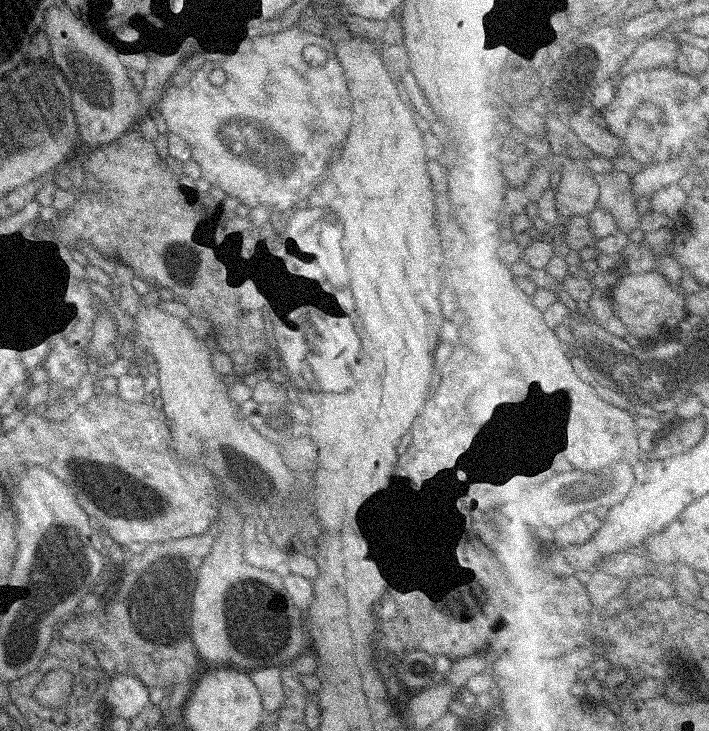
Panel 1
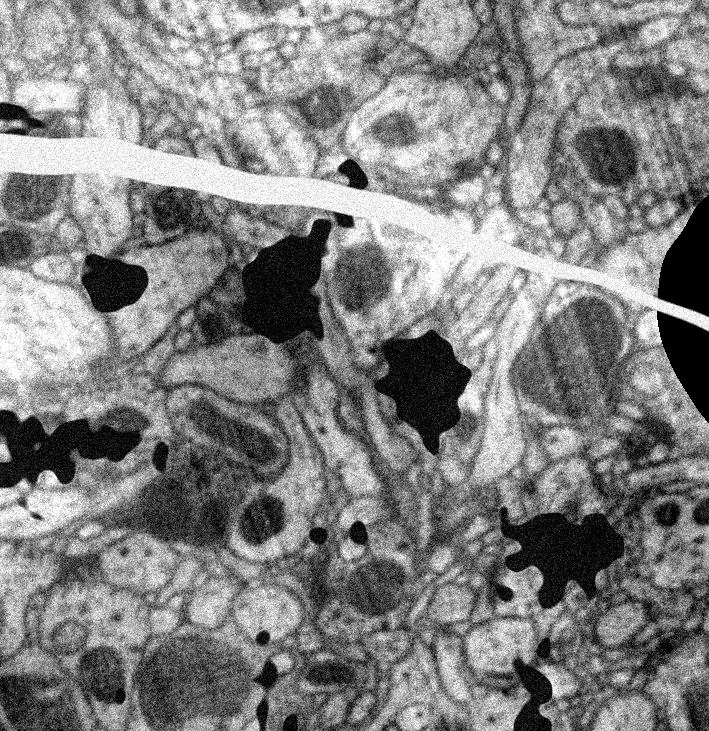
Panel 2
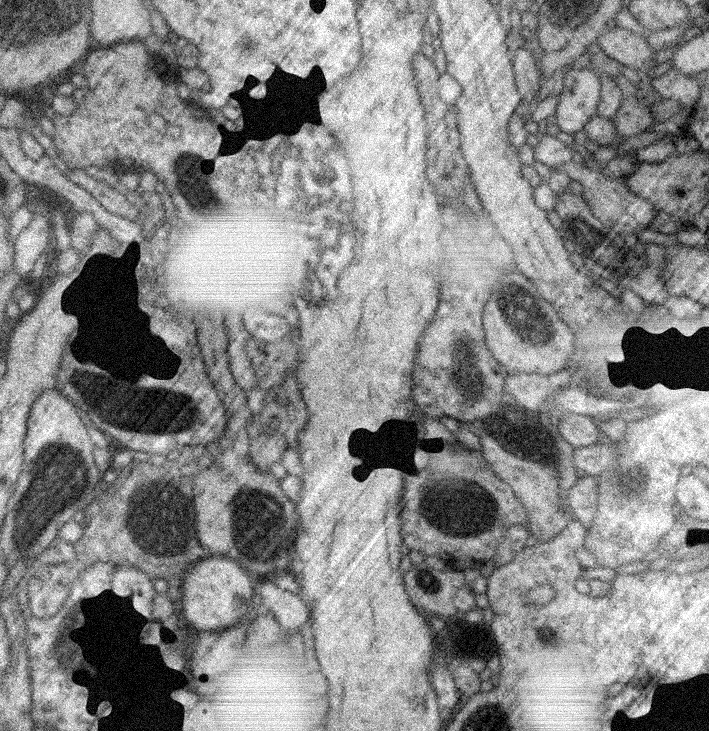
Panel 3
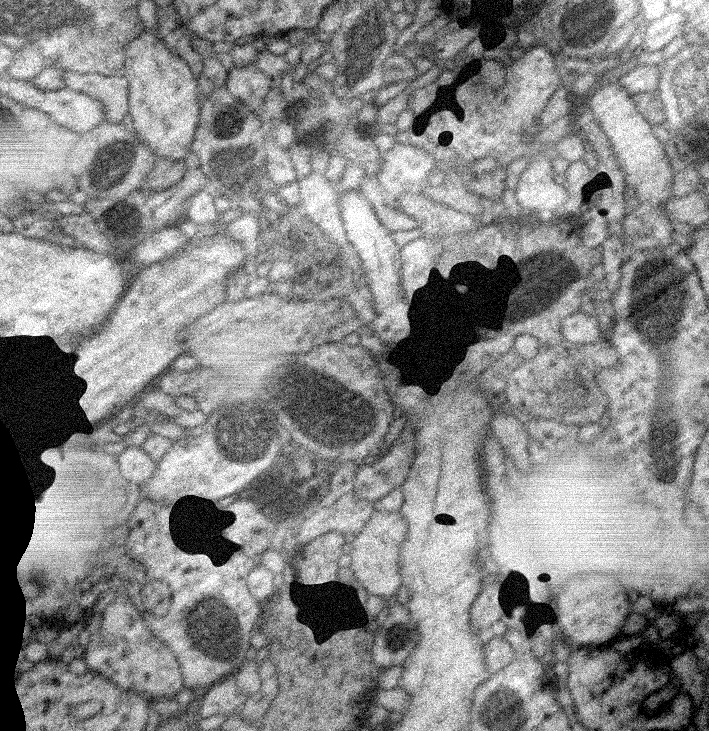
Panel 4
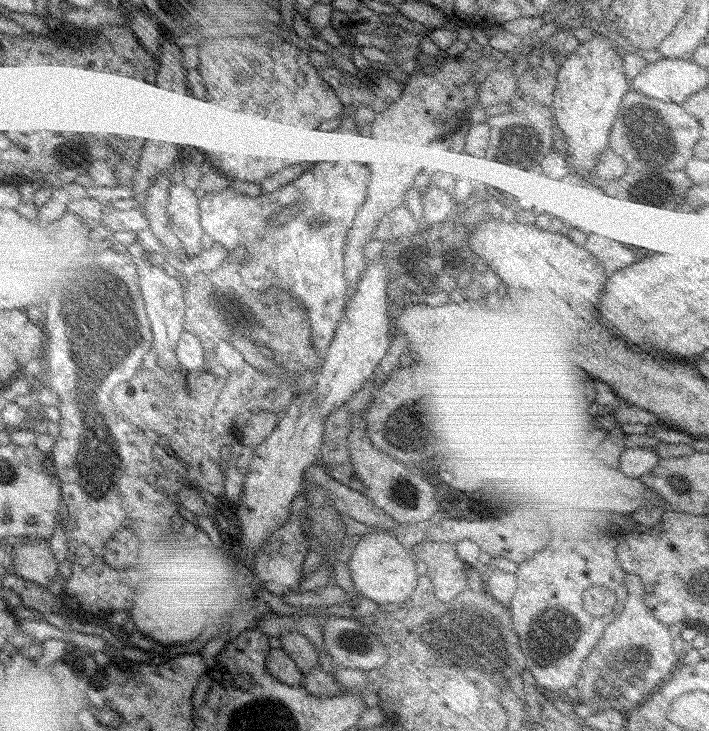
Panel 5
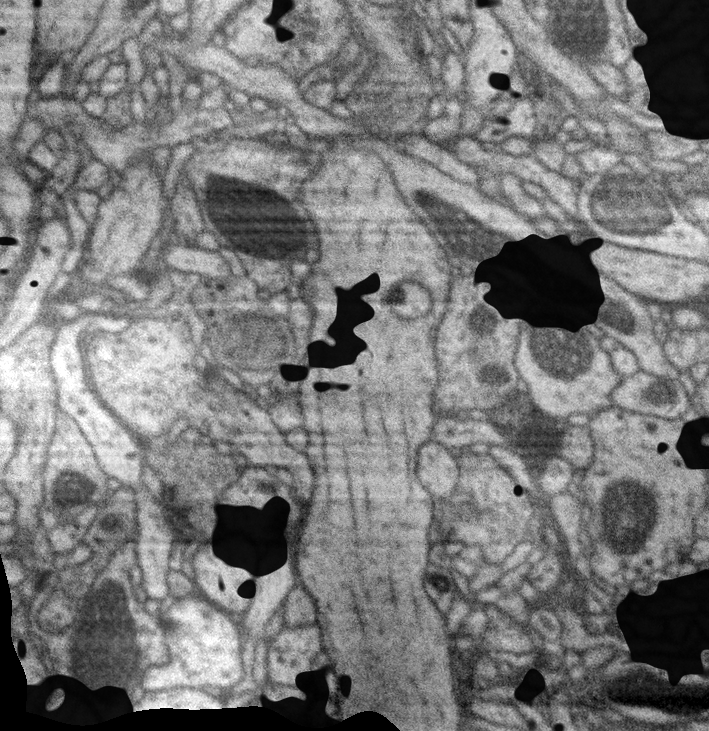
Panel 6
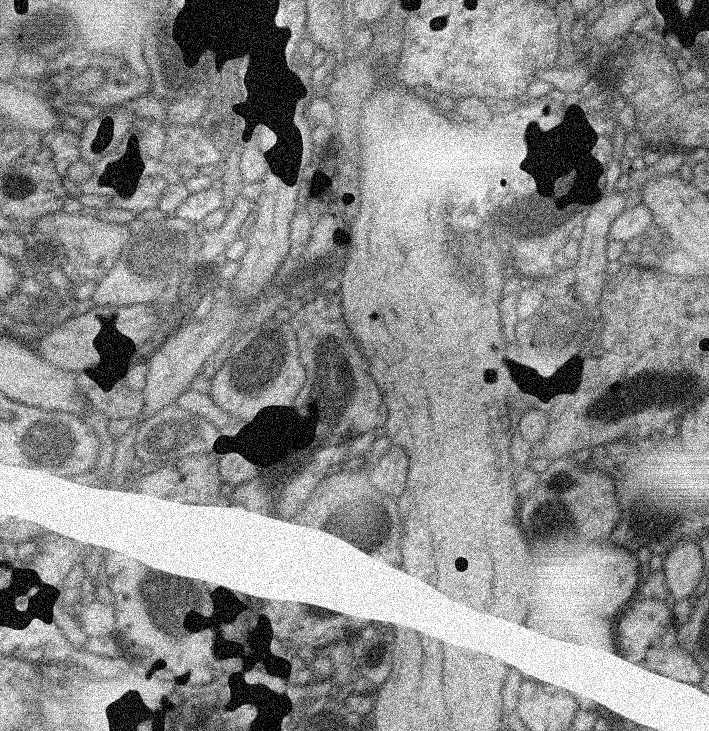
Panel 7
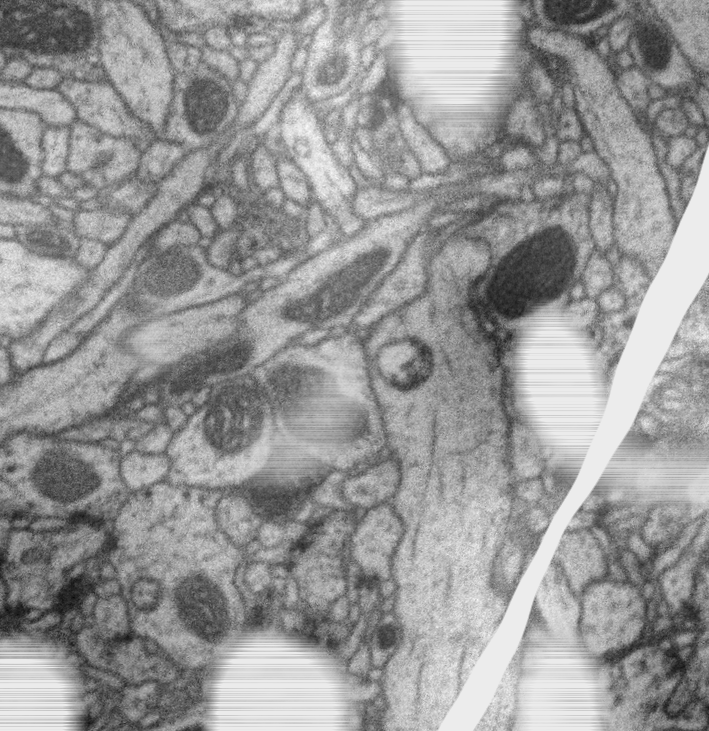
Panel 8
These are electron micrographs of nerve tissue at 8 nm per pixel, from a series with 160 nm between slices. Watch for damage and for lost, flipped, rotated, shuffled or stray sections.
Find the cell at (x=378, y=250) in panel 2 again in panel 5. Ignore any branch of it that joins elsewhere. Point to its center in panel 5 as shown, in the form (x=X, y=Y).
(x=307, y=257)

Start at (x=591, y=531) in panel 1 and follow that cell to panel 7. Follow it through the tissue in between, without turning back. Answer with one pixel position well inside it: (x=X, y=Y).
(x=236, y=466)

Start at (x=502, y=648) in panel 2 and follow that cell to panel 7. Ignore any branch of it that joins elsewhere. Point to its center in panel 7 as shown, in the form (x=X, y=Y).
(x=606, y=577)

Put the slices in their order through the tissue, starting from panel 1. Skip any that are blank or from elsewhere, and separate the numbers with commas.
1, 3, 7, 6, 8, 4, 5, 2

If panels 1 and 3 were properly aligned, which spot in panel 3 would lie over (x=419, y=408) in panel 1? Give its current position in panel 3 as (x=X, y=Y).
(x=421, y=319)

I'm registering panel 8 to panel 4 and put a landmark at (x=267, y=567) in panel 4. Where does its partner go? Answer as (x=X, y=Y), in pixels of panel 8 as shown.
(x=262, y=564)

